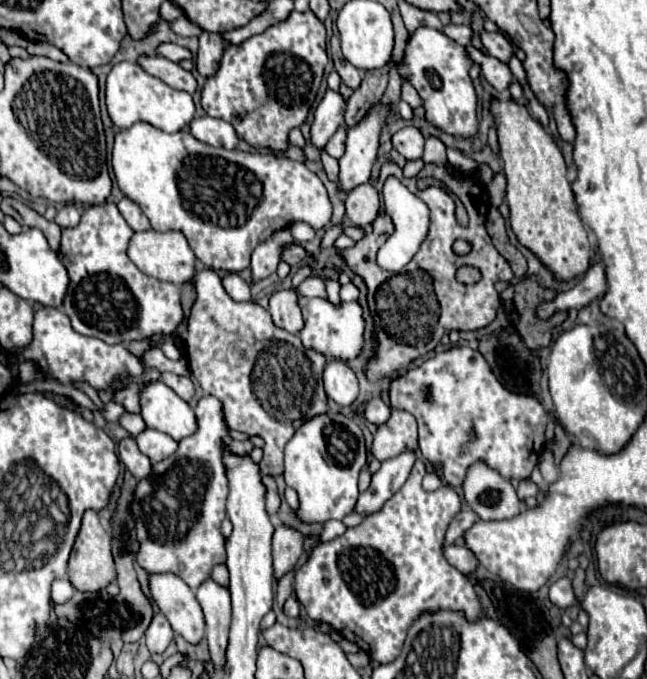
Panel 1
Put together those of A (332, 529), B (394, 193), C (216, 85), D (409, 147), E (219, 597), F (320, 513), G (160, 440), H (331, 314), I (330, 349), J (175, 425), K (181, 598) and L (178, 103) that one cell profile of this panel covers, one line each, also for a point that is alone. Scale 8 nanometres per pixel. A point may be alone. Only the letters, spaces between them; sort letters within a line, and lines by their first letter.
A
B
C
D
E
F
G
H I
J
K
L

